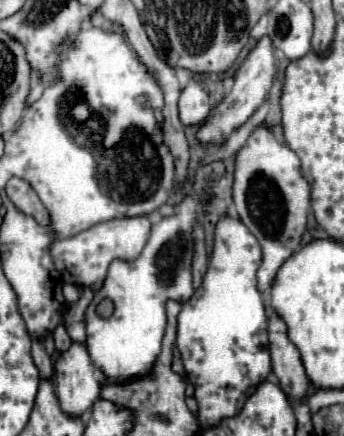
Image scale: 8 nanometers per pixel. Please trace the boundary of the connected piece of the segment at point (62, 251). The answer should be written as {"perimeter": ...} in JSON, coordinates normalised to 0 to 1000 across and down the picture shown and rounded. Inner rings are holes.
{"perimeter":[[[384,498],[384,502],[326,502],[291,516],[273,516],[238,534],[227,534],[209,548],[180,548],[151,557],[151,589],[174,617],[198,631],[198,649],[227,649],[250,654],[267,667],[285,667],[308,640],[314,612],[331,594],[349,599],[390,599],[407,580],[413,567],[424,562],[436,534],[436,507],[430,498]]]}

